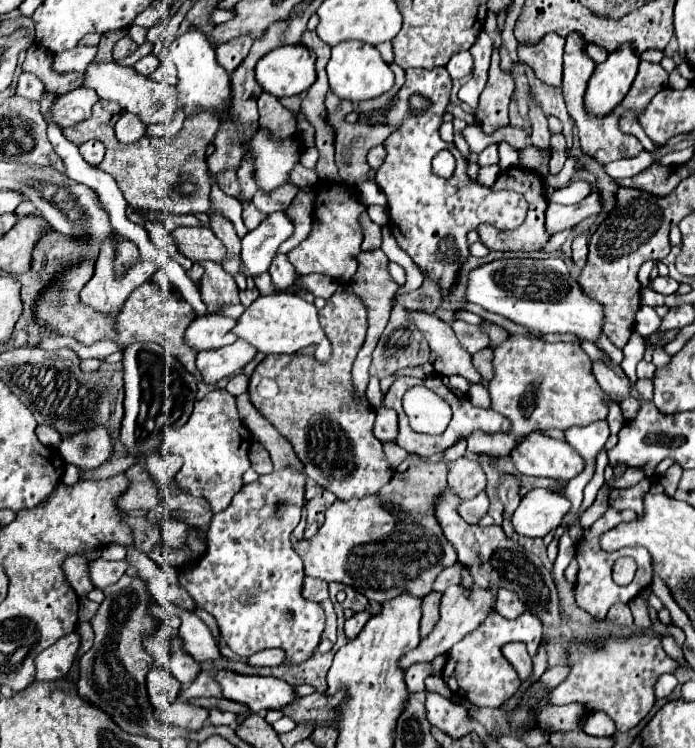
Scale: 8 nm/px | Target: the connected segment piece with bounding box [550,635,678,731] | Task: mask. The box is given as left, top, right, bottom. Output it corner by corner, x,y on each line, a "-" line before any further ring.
632,637
632,639
608,639
604,643
578,641
570,645
570,675
550,693
552,705
566,705
572,701
584,703
588,711
602,709
616,723
618,731
628,731
636,727
652,709
654,681
662,673
672,673
678,667
670,659
660,641
652,637

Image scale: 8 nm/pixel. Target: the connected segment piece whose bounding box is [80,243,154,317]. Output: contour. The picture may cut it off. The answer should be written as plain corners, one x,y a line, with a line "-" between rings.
112,243
104,245
94,267
92,279
82,287
80,301
104,315
118,315
128,295
146,283
154,273
154,263
140,261
124,279
112,279

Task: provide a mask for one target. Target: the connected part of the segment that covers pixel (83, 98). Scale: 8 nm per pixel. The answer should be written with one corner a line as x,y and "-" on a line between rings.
88,87
72,89
72,91
64,93
62,97
58,97
56,107
52,107
52,119
56,119
56,123
62,127
76,125
76,123
88,119
92,107
98,101
100,101
100,97
96,95
96,91
92,91

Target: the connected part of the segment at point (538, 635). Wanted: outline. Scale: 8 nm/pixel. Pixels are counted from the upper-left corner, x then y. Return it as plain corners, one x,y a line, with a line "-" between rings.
492,611
492,615
488,615
488,619
476,631
472,631
472,635
466,635
460,643
456,643
456,647
448,651
442,679
452,689
452,693
478,707
500,707
504,701
508,701
520,687
514,667
502,655
502,647
508,641
524,641
528,645
530,657
534,657
542,641
542,623
528,611
512,621

